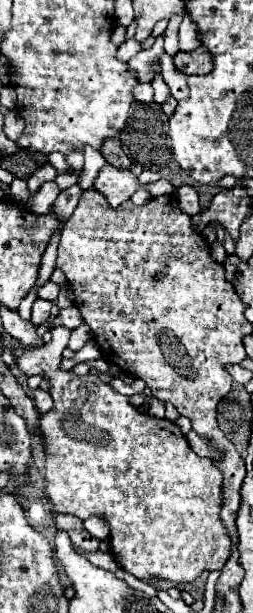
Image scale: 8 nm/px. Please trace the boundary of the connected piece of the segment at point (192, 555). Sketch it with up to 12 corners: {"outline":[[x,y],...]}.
{"outline":[[21,352],[55,512],[139,580],[221,570],[221,472],[181,428]]}

